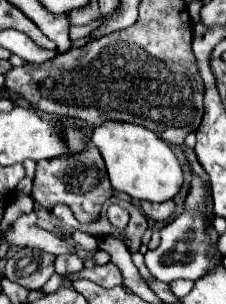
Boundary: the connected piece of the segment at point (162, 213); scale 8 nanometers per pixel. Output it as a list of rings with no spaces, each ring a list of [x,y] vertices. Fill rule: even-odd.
[[[142,202],[140,208],[142,208],[144,216],[152,218],[154,222],[166,222],[174,214],[174,202],[168,202],[168,204],[148,204],[148,202]]]

